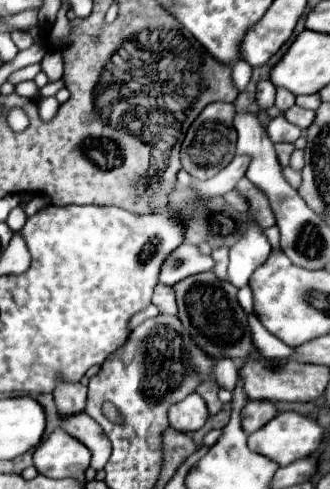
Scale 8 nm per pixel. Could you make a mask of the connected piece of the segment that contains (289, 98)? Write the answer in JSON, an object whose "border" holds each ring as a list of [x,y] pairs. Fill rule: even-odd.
{"border":[[[277,89],[277,99],[275,99],[275,105],[277,105],[277,109],[279,111],[287,111],[289,107],[293,107],[295,105],[295,95],[293,93],[289,93],[287,89]]]}

